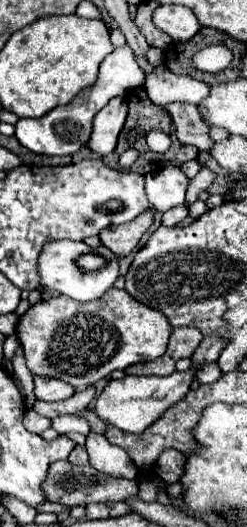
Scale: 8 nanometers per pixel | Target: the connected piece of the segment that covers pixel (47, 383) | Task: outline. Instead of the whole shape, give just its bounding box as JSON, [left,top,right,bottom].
[33,375,75,401]

